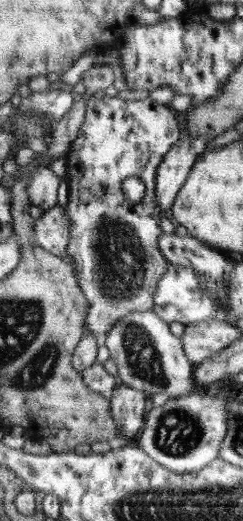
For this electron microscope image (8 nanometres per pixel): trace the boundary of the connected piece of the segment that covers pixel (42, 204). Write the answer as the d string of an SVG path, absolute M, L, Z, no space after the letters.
M48 166L33 171L33 179L29 186L30 200L33 205L40 207L44 212L56 207L61 180Z

